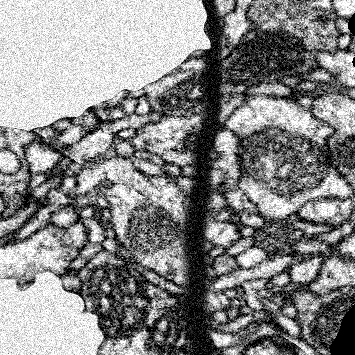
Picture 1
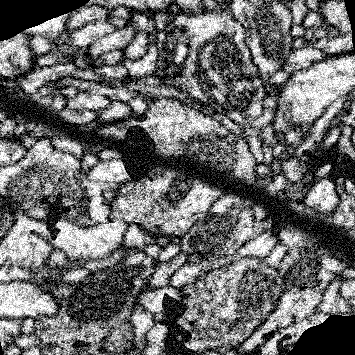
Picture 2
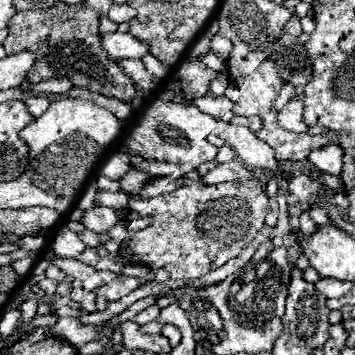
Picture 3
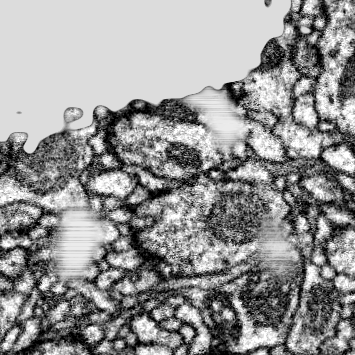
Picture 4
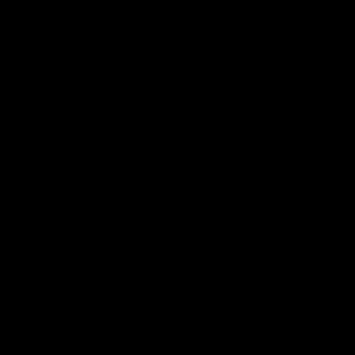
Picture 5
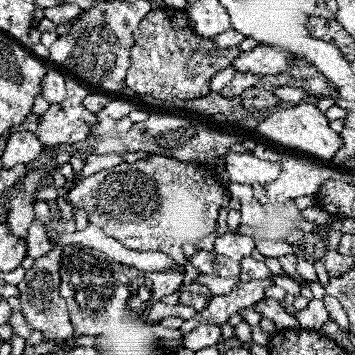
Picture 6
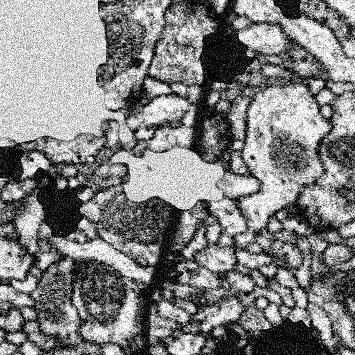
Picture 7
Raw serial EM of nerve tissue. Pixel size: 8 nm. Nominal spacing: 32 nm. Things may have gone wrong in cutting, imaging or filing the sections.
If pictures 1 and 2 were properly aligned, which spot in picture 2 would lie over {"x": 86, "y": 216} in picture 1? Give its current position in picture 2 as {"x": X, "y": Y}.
{"x": 275, "y": 148}

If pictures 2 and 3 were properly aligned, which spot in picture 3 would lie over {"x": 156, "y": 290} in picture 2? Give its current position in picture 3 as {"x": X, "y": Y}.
{"x": 129, "y": 57}

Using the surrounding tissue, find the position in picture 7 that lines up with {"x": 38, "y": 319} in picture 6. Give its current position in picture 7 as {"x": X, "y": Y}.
{"x": 51, "y": 329}

